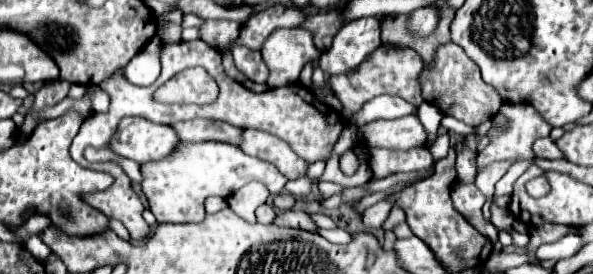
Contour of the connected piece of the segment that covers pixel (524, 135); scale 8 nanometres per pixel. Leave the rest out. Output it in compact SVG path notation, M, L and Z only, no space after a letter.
M504 104L500 114L508 118L508 130L490 130L490 144L478 154L478 164L510 158L532 162L532 134L550 134L552 126L530 104Z

